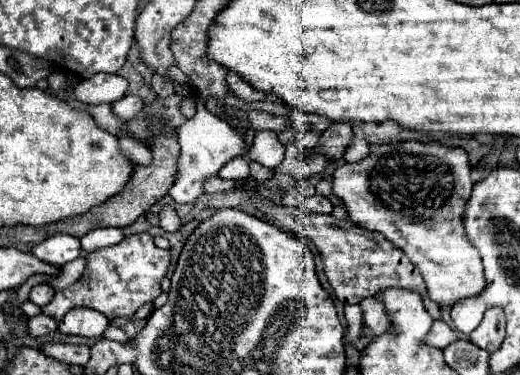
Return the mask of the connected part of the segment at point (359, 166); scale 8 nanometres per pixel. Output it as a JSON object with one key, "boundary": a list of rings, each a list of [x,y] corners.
{"boundary":[[[419,141],[385,143],[375,147],[359,163],[335,165],[331,187],[333,195],[345,203],[349,219],[353,219],[355,225],[367,231],[383,233],[385,239],[389,239],[395,247],[405,251],[411,263],[419,267],[427,283],[429,297],[439,307],[453,307],[455,303],[467,297],[477,297],[487,287],[481,255],[467,239],[463,227],[463,211],[473,189],[471,163],[463,149],[449,149],[439,143],[425,145]]]}

